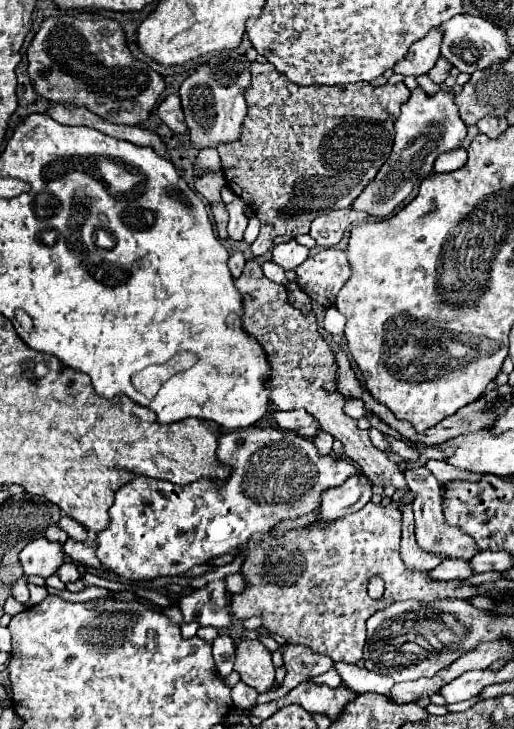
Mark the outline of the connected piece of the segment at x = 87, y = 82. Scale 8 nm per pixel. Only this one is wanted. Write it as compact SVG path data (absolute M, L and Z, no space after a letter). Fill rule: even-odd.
M83 12L83 14L63 14L47 18L27 48L27 60L29 60L27 68L29 78L39 96L43 96L49 102L69 102L69 104L75 102L75 106L85 106L97 116L115 124L139 124L147 120L149 112L155 108L165 90L163 76L157 74L145 62L139 62L129 52L119 22L101 14Z

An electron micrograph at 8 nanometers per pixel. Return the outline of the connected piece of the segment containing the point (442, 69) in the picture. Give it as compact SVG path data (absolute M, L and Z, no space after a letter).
M439 58L437 60L437 64L431 68L431 72L429 72L429 78L435 82L435 84L443 84L445 82L445 78L449 76L449 72L451 72L451 62L447 62L447 58Z

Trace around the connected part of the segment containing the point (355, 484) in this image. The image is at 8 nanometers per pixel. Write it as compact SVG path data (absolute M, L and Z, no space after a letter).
M355 476L355 478L347 478L343 486L323 492L321 506L317 508L319 520L331 522L331 520L337 520L337 518L343 518L347 514L361 510L373 496L371 486L373 482L369 478L367 482L361 482L359 476Z

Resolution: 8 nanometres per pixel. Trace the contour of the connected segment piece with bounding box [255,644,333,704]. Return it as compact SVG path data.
M285 644L283 658L285 658L285 670L287 670L283 684L275 692L261 694L255 704L265 704L265 702L271 702L271 700L279 700L291 688L299 686L301 682L309 680L311 676L319 676L319 674L333 668L333 660L329 660L327 656L319 656L319 654L311 652L311 648L299 646L299 644Z

